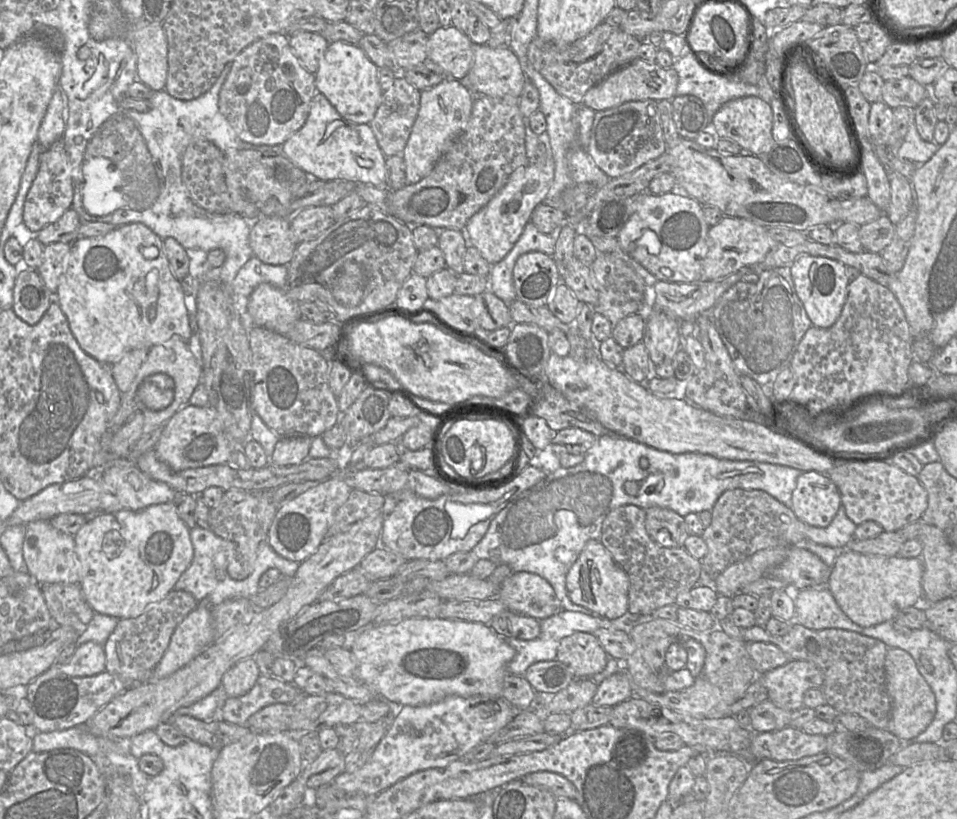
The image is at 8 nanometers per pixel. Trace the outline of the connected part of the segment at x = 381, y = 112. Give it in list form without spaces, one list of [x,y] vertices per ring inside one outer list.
[[[402,76],[382,93],[370,127],[385,157],[403,152],[420,108],[420,94]]]

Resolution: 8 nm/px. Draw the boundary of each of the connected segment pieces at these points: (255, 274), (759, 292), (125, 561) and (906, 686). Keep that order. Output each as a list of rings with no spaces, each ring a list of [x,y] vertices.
[[[252,256],[238,271],[231,285],[235,296],[249,297],[261,283],[269,283],[285,290],[288,265],[272,265]]]
[[[790,266],[764,270],[755,283],[741,280],[735,283],[712,307],[710,320],[714,323],[738,372],[755,380],[770,397],[773,397],[772,389],[776,378],[783,369],[790,366],[799,342],[812,325],[795,291]]]
[[[174,503],[156,504],[140,511],[94,514],[73,537],[81,566],[80,589],[85,600],[96,614],[117,619],[136,618],[164,599],[174,590],[176,582],[190,566],[194,556],[190,530],[179,517]]]
[[[890,647],[885,656],[886,689],[891,698],[892,711],[887,730],[901,741],[917,737],[933,721],[936,713],[934,692],[917,669],[913,657],[901,648]]]

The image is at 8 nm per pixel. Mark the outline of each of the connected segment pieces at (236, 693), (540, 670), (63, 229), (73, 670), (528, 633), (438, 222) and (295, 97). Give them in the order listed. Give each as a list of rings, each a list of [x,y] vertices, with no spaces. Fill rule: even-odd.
[[[254,657],[242,659],[223,675],[221,687],[228,697],[240,697],[251,690],[259,676]]]
[[[556,659],[530,665],[523,677],[537,693],[550,694],[565,689],[576,679],[570,668]]]
[[[70,208],[56,222],[35,233],[35,238],[43,245],[56,242],[71,244],[79,238],[81,223],[76,211]]]
[[[88,641],[78,646],[66,664],[54,665],[58,670],[72,677],[95,676],[105,670],[105,652],[103,646]]]
[[[510,609],[496,615],[488,624],[500,636],[504,638],[518,638],[521,640],[533,640],[540,635],[540,621]]]
[[[475,96],[466,129],[453,141],[426,177],[399,190],[388,191],[388,209],[399,221],[409,226],[428,225],[435,230],[465,231],[468,220],[498,193],[515,170],[527,164],[524,117],[519,109],[519,98]]]
[[[276,33],[253,42],[234,58],[220,90],[219,110],[244,142],[253,145],[282,145],[304,125],[316,92],[315,74],[301,64],[289,44],[289,36]]]

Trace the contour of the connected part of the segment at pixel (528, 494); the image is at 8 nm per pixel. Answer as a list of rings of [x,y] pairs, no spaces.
[[[605,434],[596,437],[594,445],[584,454],[581,463],[570,468],[560,467],[517,497],[512,497],[491,521],[486,534],[472,549],[472,553],[477,559],[490,560],[497,566],[506,564],[513,572],[525,571],[542,576],[554,588],[564,610],[602,617],[597,612],[572,602],[567,590],[567,574],[586,543],[591,539],[601,540],[602,524],[612,510],[628,504],[645,510],[658,506],[685,517],[689,513],[711,510],[725,491],[733,489],[759,489],[791,508],[792,493],[801,473],[792,467],[766,462],[719,459],[693,452],[672,454],[619,435]]]

